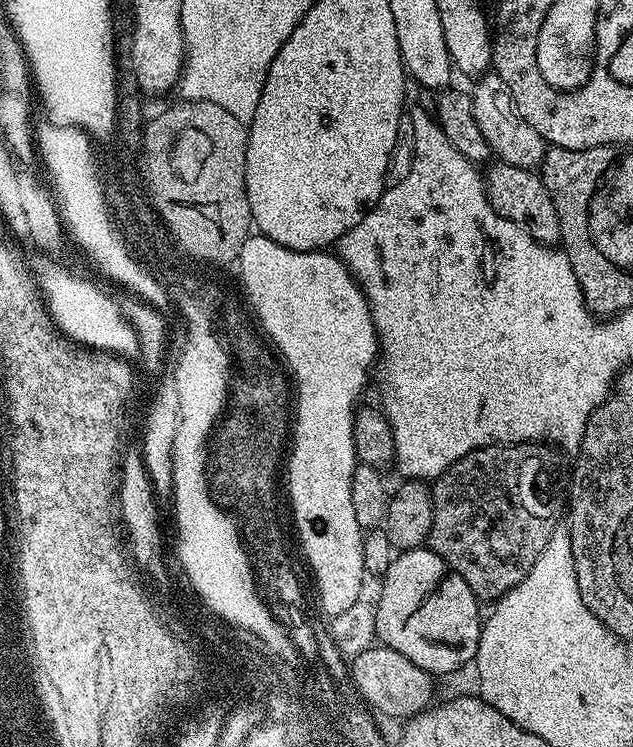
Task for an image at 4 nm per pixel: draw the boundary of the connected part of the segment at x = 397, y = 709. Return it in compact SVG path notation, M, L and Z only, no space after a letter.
M373 646L362 650L362 654L351 657L350 675L364 703L381 716L411 718L433 703L432 673L423 672L410 658L402 658L393 648Z

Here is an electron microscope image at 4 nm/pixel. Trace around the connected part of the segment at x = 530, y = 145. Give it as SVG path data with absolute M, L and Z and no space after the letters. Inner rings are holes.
M485 74L475 81L476 89L471 89L474 119L481 131L482 138L491 151L503 163L529 170L539 169L544 161L546 145L544 139L530 126L530 122L521 120L516 113L516 103L502 78L495 74Z

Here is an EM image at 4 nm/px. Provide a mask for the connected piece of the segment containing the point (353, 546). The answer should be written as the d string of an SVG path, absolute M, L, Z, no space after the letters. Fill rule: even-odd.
M252 236L242 246L242 257L244 280L248 283L252 300L255 300L268 332L279 341L288 360L295 365L300 379L299 443L296 443L290 482L295 505L290 508L286 504L284 514L288 516L288 533L285 534L287 544L291 548L298 548L298 558L302 558L298 560L299 576L290 576L292 572L286 572L284 564L276 558L276 546L272 542L246 542L243 546L260 599L277 623L288 632L301 657L308 658L325 645L327 635L320 632L325 621L318 621L317 611L312 609L312 600L308 600L308 584L316 590L316 594L320 594L325 608L336 615L354 606L354 602L364 594L362 586L366 581L366 573L362 546L365 535L363 528L358 526L354 502L350 502L350 478L358 463L352 417L361 403L360 395L368 384L368 367L371 364L373 367L378 360L376 327L368 312L364 291L348 271L347 264L341 262L339 255L328 250L299 252L278 246L278 242L265 236Z

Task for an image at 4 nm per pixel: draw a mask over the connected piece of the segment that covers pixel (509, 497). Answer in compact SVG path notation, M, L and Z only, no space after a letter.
M490 444L486 448L463 456L431 485L432 525L427 547L439 554L470 586L477 600L495 602L505 596L526 574L542 554L546 542L557 532L556 506L558 500L548 492L547 459L542 453L528 448L514 448L512 444Z

